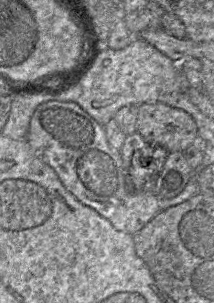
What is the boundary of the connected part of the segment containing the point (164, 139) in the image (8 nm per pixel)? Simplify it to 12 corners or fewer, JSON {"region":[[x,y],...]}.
{"region":[[164,103],[138,105],[136,132],[169,153],[198,136],[196,122]]}

